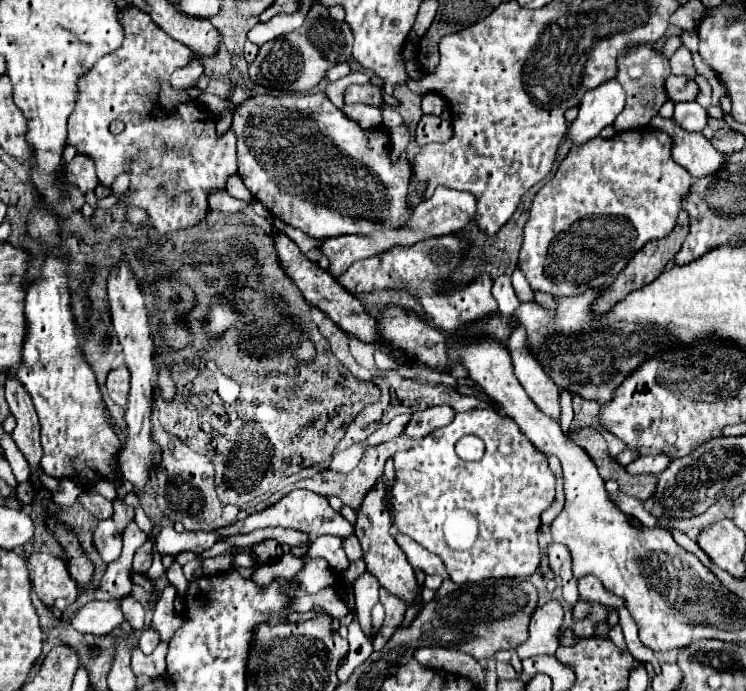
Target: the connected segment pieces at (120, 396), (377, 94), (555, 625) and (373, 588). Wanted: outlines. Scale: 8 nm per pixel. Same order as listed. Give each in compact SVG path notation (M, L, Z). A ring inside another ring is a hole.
M123 365L119 369L109 371L107 375L107 393L109 397L117 403L117 405L125 405L127 403L127 395L129 395L129 369Z
M365 83L365 85L351 85L345 91L345 103L369 103L375 107L383 105L383 97L381 97L381 89Z
M557 599L537 607L529 623L529 639L517 647L521 659L533 655L553 655L559 647L559 633L563 625L563 607Z
M367 571L353 583L357 617L367 635L371 635L371 607L379 601L379 587L379 581Z

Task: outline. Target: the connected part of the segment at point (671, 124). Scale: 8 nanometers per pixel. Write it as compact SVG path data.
M659 113L653 117L651 127L673 139L673 161L685 167L691 177L705 177L723 167L725 157L701 133L685 131L675 119L665 119Z

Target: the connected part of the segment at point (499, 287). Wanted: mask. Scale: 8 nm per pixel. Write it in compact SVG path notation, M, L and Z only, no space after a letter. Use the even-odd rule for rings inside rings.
M497 277L493 281L493 297L499 303L499 311L503 317L513 317L513 311L521 301L517 301L517 295L513 293L511 277Z

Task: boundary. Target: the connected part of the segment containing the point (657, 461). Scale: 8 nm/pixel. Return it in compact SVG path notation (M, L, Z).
M659 453L659 455L649 455L649 457L639 457L635 459L633 463L627 465L627 471L633 473L633 475L639 475L639 473L661 473L667 469L669 465L669 457L665 457L665 453Z

